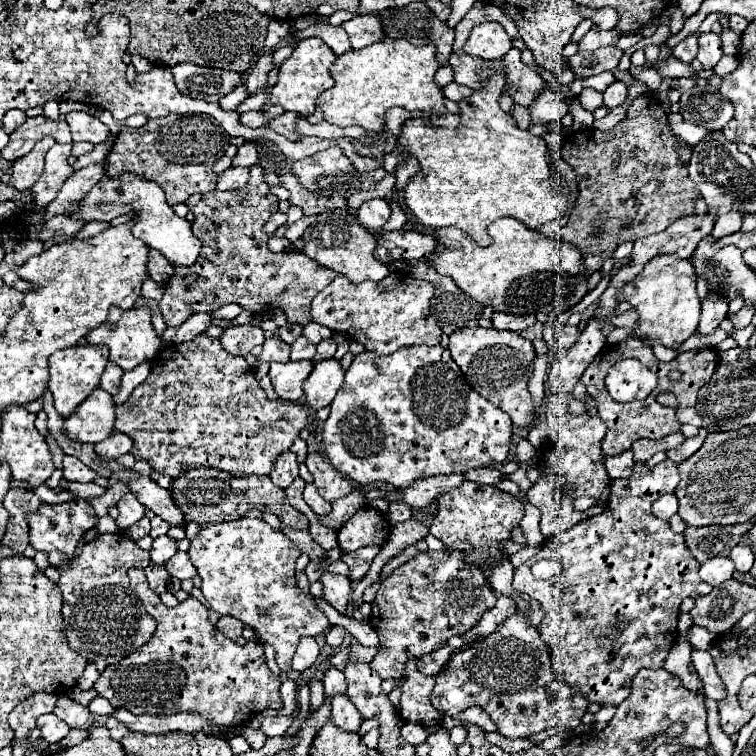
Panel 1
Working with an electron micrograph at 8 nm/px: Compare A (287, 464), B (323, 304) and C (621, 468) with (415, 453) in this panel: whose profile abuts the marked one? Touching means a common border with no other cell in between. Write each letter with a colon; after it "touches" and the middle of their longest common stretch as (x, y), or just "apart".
A: apart
B: touches (401, 347)
C: apart

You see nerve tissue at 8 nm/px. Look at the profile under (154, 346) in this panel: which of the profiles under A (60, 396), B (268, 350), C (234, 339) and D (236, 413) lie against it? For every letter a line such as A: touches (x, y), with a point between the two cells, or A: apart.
A: touches (103, 345)
B: apart
C: apart
D: touches (158, 353)

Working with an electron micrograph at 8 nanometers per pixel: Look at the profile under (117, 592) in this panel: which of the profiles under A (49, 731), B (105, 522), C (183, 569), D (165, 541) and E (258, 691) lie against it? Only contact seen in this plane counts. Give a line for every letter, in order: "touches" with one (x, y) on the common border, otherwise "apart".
A: apart
B: touches (109, 533)
C: touches (167, 570)
D: touches (153, 560)
E: touches (143, 606)

